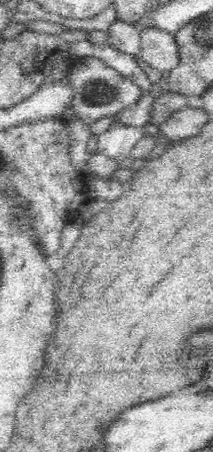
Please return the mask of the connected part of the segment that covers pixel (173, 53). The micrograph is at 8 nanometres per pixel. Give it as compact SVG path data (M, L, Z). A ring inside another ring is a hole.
M157 28L141 29L140 58L160 71L174 70L180 63L180 49L176 35Z

